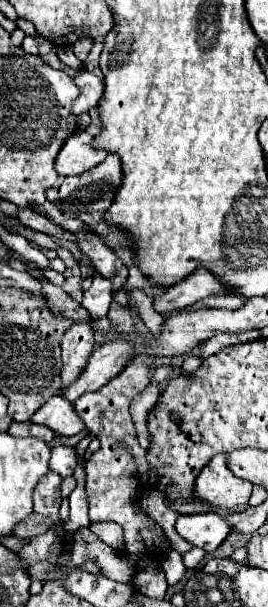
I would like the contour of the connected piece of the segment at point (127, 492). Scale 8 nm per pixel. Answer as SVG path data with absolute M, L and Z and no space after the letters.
M142 357L132 359L132 363L114 377L108 385L104 385L100 391L86 393L80 399L76 399L74 407L76 413L84 419L86 427L92 435L96 435L102 443L100 451L96 451L84 465L86 471L86 497L88 497L88 515L92 523L98 521L112 521L122 525L124 529L124 551L126 559L132 563L132 567L142 569L148 563L154 563L160 559L160 553L156 551L152 537L156 533L162 535L162 529L146 515L138 513L134 507L134 501L142 497L144 491L152 489L152 477L150 477L150 465L146 461L146 449L138 445L134 423L130 419L130 401L148 387L150 383L150 369L142 361Z

